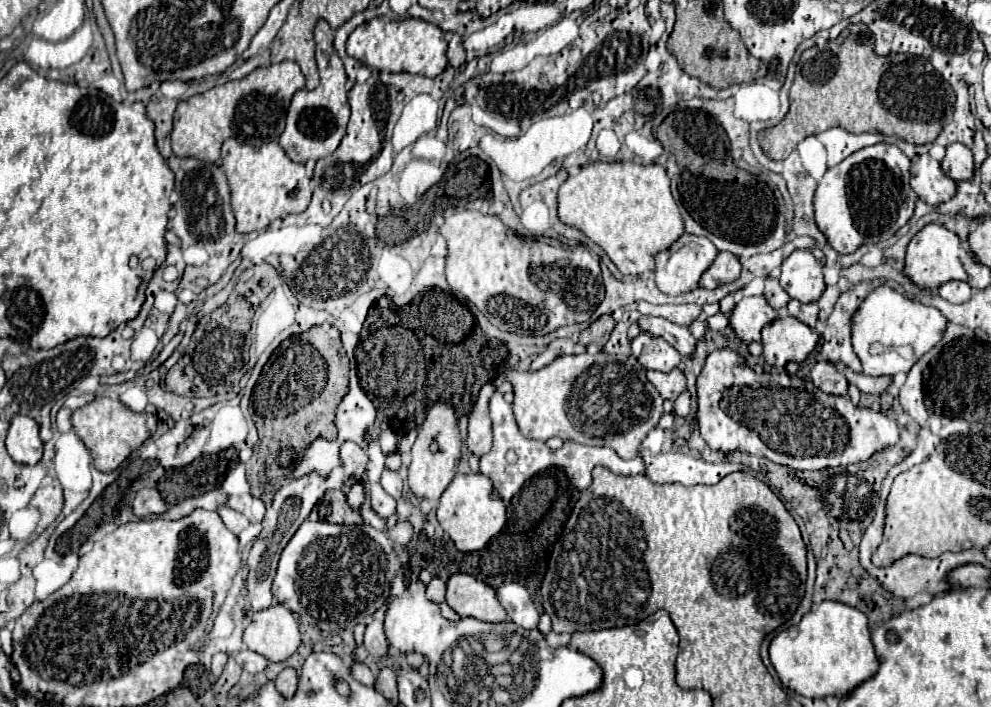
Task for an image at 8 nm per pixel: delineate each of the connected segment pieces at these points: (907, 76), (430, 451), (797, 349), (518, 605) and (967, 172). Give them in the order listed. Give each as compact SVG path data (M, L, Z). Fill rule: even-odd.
M857 23L823 49L803 51L789 91L789 113L779 125L759 133L759 145L767 157L785 159L801 139L831 127L843 127L851 133L895 135L917 145L937 139L943 113L955 101L951 85L923 57L913 57L911 77L911 55L891 53L881 57L873 51L873 43L871 31ZM879 87L883 87L883 101L879 99Z
M433 403L427 409L427 417L421 425L417 441L411 449L411 465L409 465L409 487L417 499L439 501L443 491L449 487L455 477L457 463L461 459L461 437L457 431L455 411L447 403Z
M781 315L775 323L763 329L763 357L769 365L785 367L789 361L801 363L817 347L819 335L813 327L795 317Z
M503 583L497 589L497 599L507 611L507 617L523 629L535 629L539 613L531 599L531 593L521 583Z
M953 143L947 147L947 153L941 161L941 169L953 179L953 181L961 181L961 179L971 179L973 177L973 159L971 159L971 151L967 145L963 143Z

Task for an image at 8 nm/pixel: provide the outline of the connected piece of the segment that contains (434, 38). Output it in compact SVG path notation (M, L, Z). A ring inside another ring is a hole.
M375 17L359 25L347 39L347 53L359 59L369 69L387 71L407 71L425 77L437 77L447 67L447 41L441 27L423 19L403 19L391 21L385 17Z

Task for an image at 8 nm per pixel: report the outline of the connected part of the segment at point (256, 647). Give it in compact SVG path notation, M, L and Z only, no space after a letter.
M271 605L253 613L243 633L243 641L247 649L263 655L273 663L291 657L301 643L297 621L283 605Z

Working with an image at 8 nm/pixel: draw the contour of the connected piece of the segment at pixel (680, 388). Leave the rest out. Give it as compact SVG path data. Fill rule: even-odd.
M679 369L669 371L669 373L659 373L659 371L647 371L647 379L655 385L659 395L663 399L675 401L679 393L685 391L685 377Z

